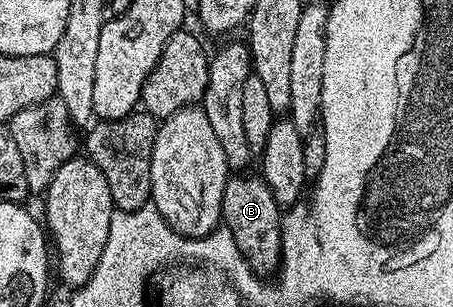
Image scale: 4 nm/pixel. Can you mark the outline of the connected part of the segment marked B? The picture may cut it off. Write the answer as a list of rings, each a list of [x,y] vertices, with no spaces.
[[[236,172],[229,177],[226,188],[222,192],[222,212],[220,217],[223,225],[234,236],[235,253],[243,256],[250,268],[261,276],[271,275],[280,265],[280,220],[282,217],[282,207],[276,203],[270,188],[264,182],[259,173]]]

